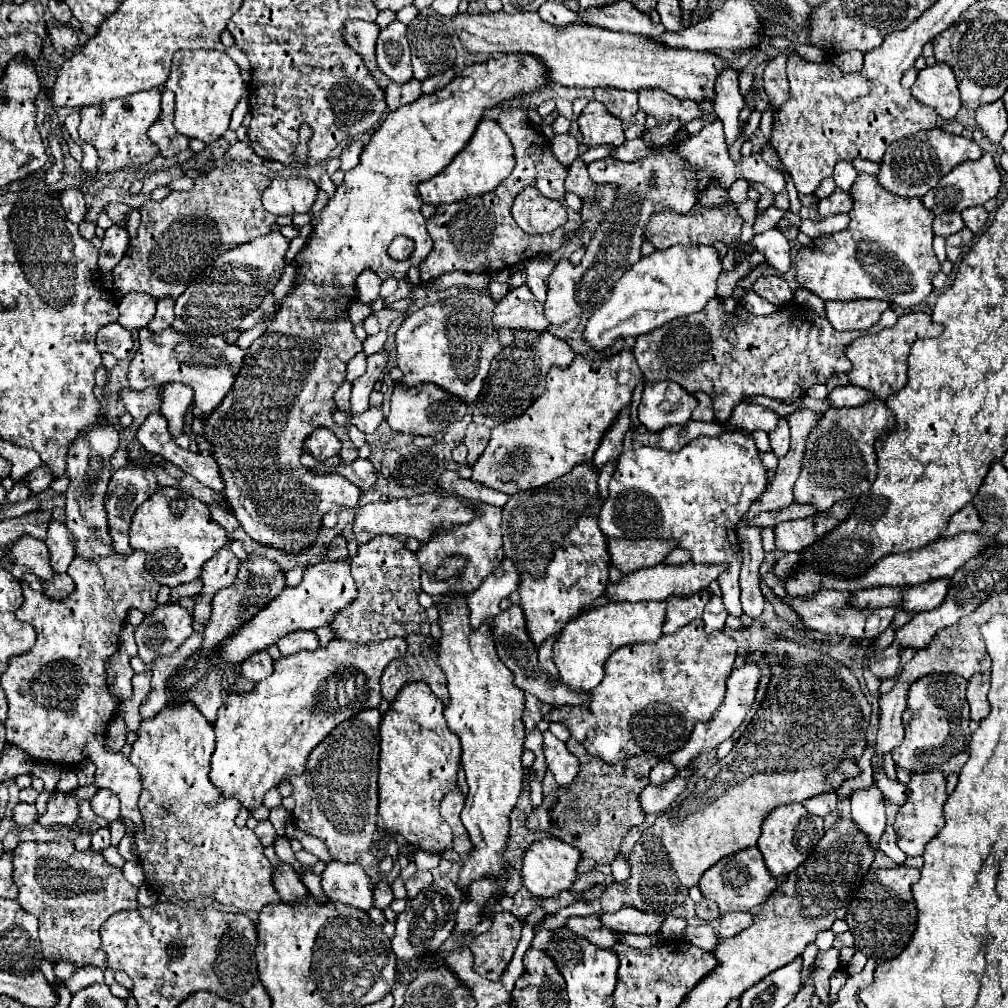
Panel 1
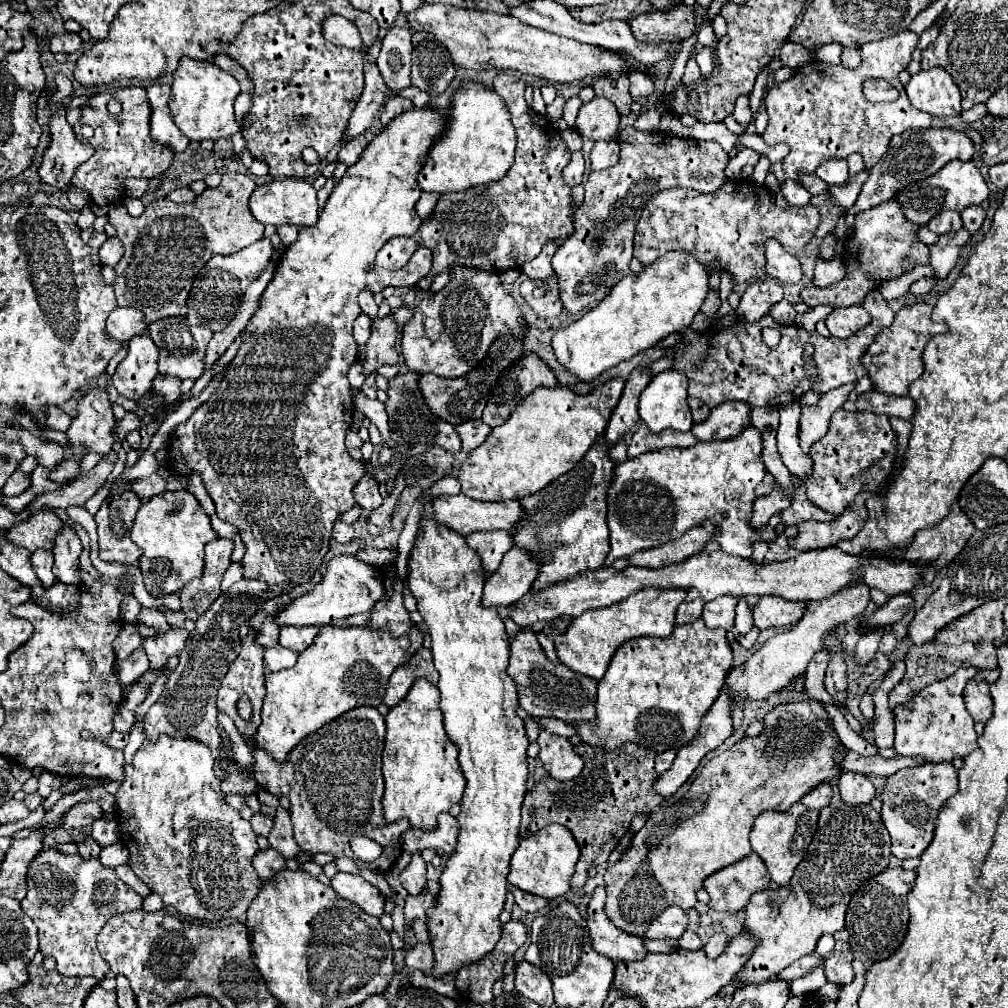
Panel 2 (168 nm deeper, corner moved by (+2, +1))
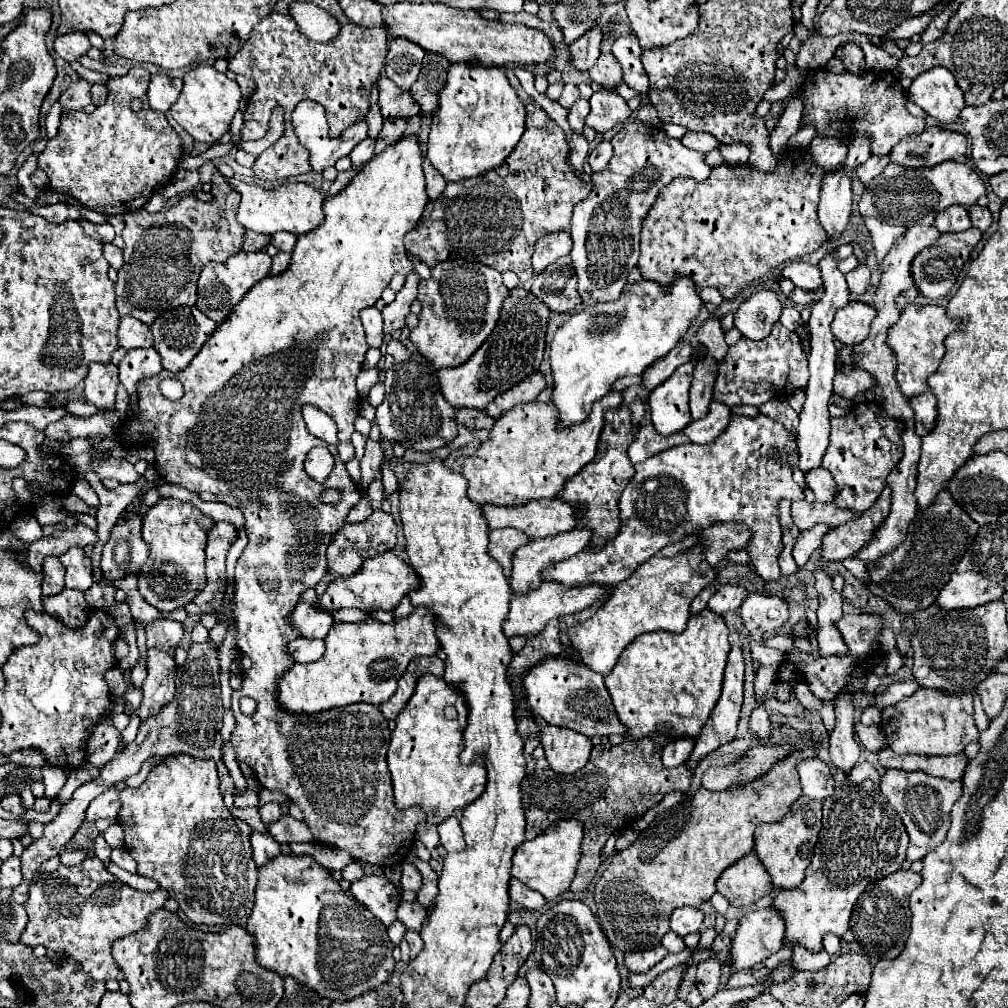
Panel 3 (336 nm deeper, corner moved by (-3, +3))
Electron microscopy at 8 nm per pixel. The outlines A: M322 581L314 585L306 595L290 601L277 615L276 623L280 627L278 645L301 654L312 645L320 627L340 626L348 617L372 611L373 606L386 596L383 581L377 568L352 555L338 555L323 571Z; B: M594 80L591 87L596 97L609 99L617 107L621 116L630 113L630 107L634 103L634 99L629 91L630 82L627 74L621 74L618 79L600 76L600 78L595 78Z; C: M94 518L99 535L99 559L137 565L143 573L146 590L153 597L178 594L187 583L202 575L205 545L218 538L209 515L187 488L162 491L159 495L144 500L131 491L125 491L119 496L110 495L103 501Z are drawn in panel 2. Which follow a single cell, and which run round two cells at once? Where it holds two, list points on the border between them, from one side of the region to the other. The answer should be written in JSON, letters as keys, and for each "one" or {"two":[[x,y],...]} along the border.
{"A":{"two":[[280,627],[283,625],[314,625],[319,628]]},"B":"one","C":{"two":[[142,500],[136,510],[129,531],[130,540],[141,551],[138,565]]}}

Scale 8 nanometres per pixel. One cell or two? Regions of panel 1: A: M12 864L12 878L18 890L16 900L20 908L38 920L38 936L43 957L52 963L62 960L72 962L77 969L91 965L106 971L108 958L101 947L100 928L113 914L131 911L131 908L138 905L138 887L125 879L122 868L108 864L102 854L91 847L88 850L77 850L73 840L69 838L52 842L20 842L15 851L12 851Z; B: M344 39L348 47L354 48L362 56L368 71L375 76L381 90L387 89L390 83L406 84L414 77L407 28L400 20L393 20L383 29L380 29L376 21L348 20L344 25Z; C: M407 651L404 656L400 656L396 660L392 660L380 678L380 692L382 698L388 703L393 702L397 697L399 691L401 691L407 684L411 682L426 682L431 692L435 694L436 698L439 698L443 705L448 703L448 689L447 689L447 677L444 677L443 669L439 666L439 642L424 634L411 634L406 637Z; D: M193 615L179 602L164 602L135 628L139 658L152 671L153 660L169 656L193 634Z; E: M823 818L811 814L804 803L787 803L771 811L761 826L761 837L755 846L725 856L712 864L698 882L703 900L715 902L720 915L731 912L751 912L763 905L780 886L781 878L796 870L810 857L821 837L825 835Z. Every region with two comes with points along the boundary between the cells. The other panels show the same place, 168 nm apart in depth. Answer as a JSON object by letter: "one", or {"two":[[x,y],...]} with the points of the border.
{"A":"one","B":{"two":[[380,29],[374,48],[375,61],[378,69],[390,82]]},"C":"one","D":"one","E":{"two":[[756,844],[766,868],[779,880]]}}

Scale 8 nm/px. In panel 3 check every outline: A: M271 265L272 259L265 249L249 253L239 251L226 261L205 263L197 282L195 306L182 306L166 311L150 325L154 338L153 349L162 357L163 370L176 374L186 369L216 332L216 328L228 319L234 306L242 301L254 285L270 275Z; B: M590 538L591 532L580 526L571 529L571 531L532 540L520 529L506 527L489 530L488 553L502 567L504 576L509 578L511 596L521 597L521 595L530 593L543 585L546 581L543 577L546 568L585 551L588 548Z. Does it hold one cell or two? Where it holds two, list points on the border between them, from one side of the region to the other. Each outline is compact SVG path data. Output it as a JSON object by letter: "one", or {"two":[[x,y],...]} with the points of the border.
{"A":{"two":[[195,306],[207,316],[218,325]]},"B":{"two":[[530,541],[522,544],[513,553],[509,577]]}}

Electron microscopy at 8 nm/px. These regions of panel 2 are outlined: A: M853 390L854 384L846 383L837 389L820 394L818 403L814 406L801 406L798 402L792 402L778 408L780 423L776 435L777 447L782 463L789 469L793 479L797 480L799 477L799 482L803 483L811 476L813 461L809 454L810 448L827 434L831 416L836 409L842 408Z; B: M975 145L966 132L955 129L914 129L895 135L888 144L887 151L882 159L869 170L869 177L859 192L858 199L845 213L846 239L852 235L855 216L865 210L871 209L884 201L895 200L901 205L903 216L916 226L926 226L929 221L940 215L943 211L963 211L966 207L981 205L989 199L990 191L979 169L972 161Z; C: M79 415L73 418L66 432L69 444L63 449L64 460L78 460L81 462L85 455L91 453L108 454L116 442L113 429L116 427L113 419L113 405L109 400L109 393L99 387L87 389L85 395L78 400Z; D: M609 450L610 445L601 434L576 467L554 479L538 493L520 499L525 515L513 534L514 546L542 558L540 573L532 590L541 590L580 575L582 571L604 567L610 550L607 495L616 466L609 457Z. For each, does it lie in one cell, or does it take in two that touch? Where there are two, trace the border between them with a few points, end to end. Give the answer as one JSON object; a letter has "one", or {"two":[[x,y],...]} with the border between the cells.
{"A":{"two":[[802,406],[798,438],[799,445],[808,453]]},"B":{"two":[[971,160],[952,159],[932,175],[909,183],[892,199]]},"C":"one","D":"one"}

